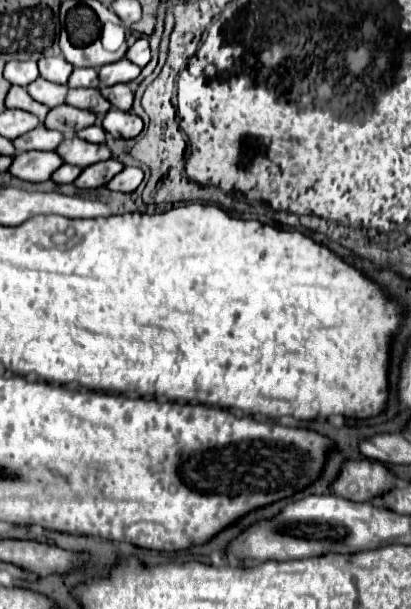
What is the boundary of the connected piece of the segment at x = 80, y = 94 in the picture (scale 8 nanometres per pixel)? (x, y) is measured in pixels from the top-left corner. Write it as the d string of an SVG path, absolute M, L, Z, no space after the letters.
M70 88L66 94L66 104L94 110L98 114L98 124L102 122L102 116L110 110L110 102L100 94L98 88Z

